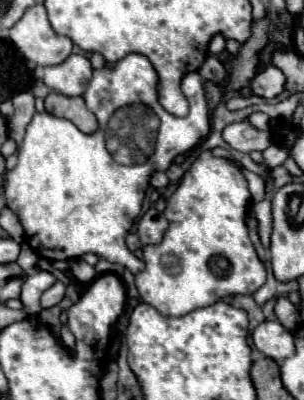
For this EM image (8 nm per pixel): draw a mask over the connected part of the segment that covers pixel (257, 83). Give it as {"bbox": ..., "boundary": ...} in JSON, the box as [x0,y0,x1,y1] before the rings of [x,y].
{"bbox":[241,65,287,99],"boundary":[[[267,65],[255,75],[255,79],[247,87],[241,89],[241,93],[245,97],[255,93],[255,95],[271,99],[271,97],[277,97],[285,89],[285,83],[287,83],[285,73],[281,69],[277,69],[275,65]]]}

